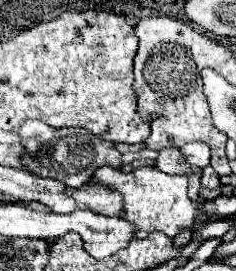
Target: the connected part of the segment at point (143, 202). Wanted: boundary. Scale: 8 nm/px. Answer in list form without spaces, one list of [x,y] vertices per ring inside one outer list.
[[[101,166],[93,180],[105,182],[109,188],[121,192],[125,202],[125,220],[133,222],[137,226],[137,238],[145,238],[149,232],[159,230],[169,238],[175,238],[183,230],[193,230],[195,222],[201,220],[207,224],[211,220],[211,214],[203,210],[205,200],[191,200],[187,196],[187,178],[185,176],[169,176],[155,166],[145,166],[135,172],[121,172],[111,166]]]

